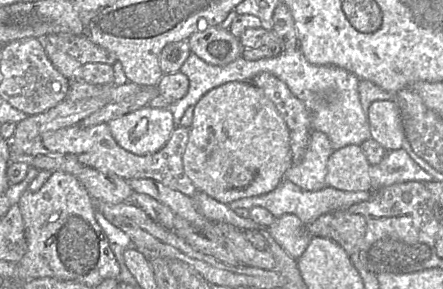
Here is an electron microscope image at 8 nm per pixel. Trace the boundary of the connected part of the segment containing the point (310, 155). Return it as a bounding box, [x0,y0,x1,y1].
[284,131,333,191]

